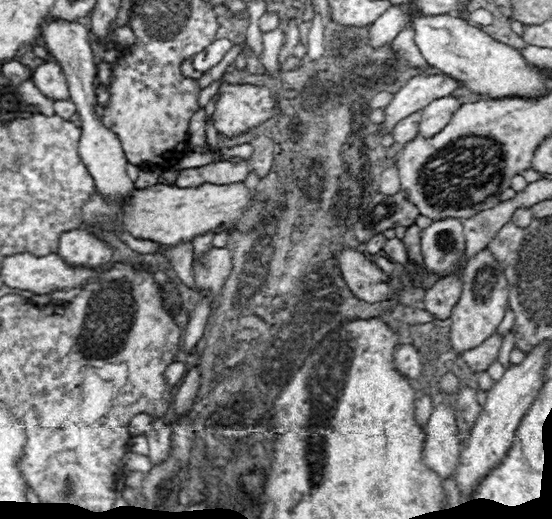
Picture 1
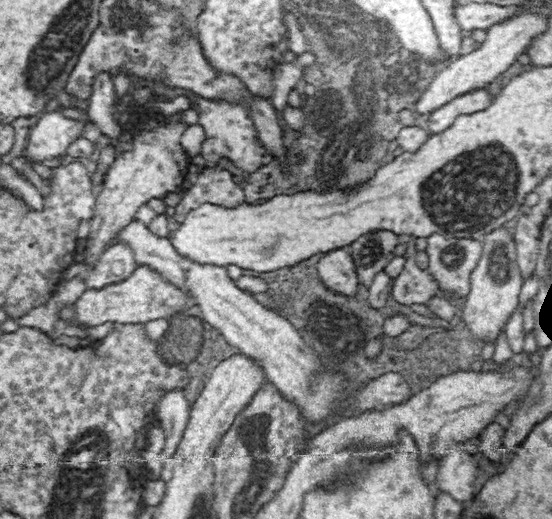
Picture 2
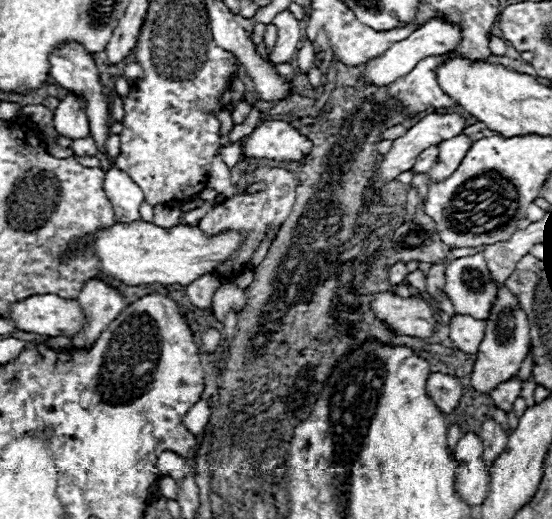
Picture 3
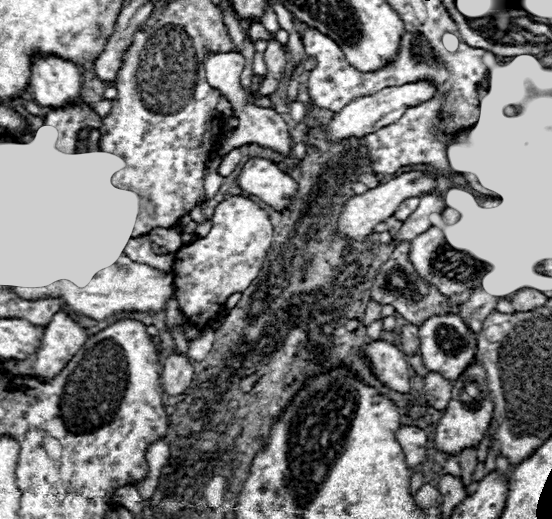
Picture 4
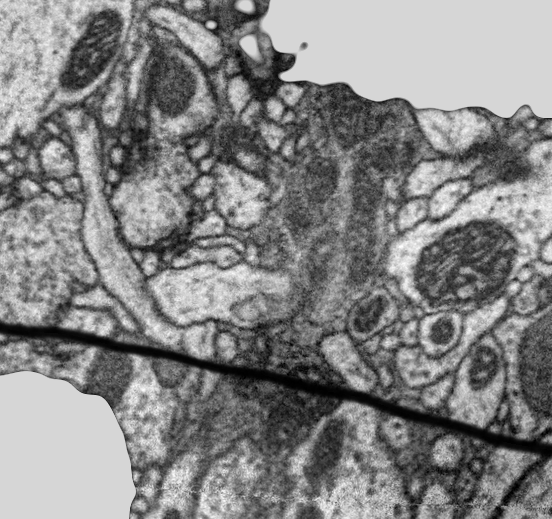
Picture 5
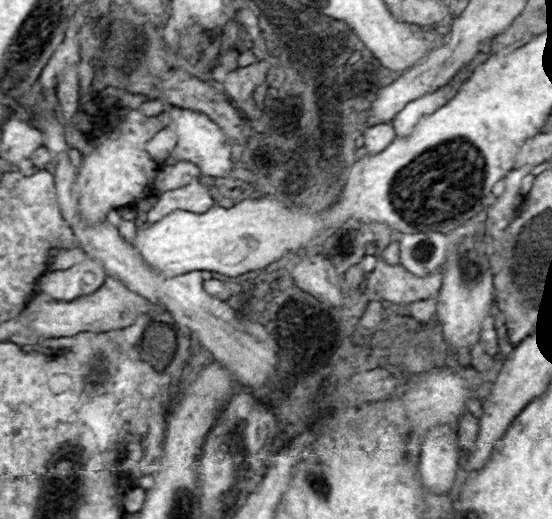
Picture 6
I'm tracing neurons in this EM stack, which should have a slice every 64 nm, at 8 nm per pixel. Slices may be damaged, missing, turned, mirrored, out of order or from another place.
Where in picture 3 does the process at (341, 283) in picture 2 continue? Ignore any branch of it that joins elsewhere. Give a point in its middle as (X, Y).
(412, 317)

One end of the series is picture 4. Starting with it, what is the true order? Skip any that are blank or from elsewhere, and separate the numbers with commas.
4, 3, 1, 5, 6, 2

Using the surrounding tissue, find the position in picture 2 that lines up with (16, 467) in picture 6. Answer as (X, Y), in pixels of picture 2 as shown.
(38, 455)

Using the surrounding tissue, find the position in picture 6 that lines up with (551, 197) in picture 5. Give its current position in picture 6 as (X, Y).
(515, 106)

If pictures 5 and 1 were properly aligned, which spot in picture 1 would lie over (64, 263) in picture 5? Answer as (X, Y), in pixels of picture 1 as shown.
(61, 185)

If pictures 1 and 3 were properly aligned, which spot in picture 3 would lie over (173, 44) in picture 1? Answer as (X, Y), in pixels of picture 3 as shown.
(189, 84)

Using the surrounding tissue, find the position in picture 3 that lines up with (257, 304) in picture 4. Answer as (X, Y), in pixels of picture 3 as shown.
(286, 264)

